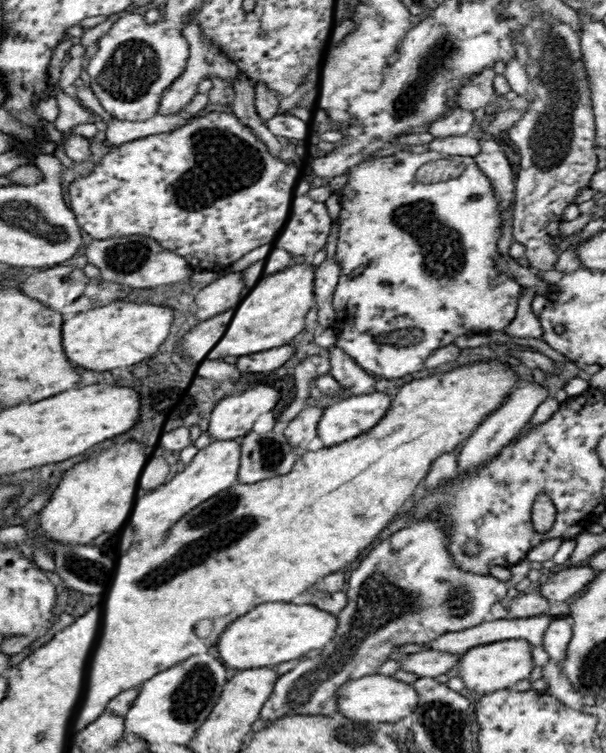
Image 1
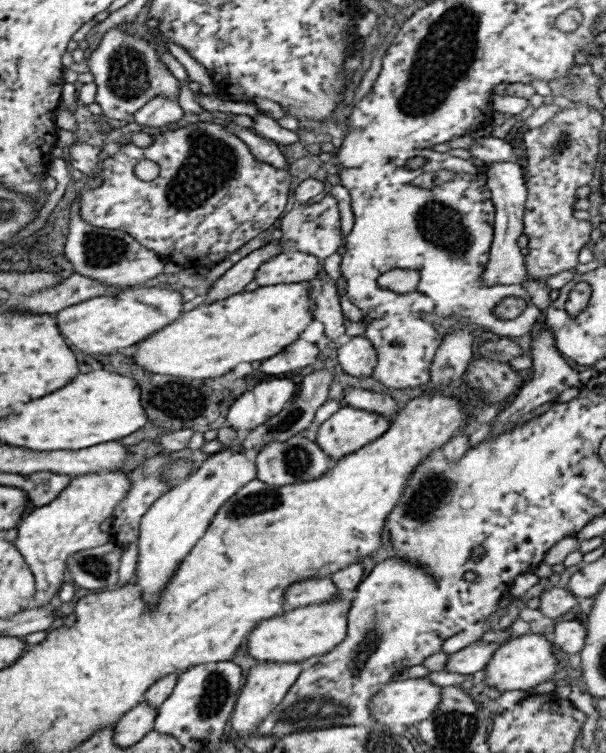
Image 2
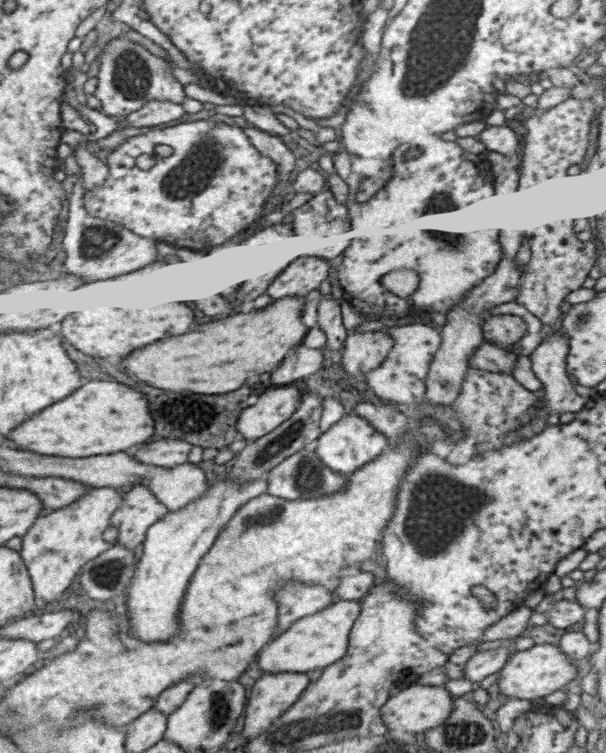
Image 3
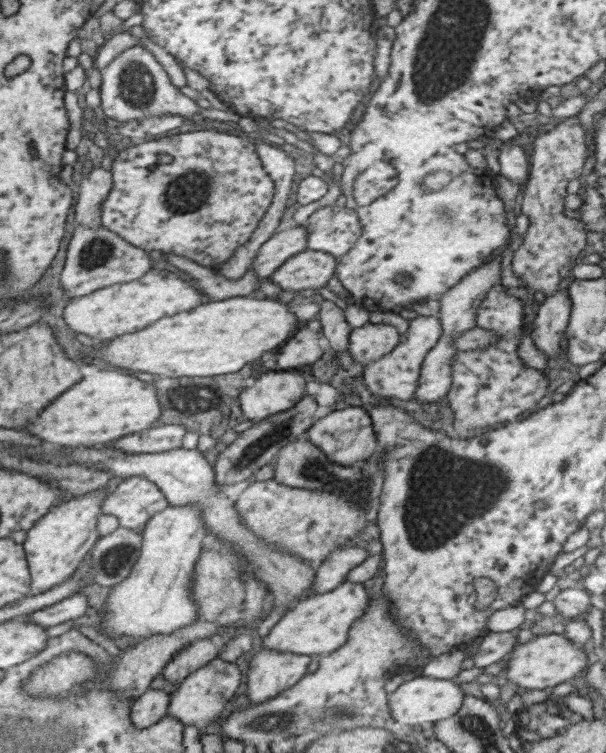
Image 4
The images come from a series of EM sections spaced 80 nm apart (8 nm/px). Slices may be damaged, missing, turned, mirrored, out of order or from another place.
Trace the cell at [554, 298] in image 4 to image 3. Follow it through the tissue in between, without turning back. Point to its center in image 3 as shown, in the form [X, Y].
[548, 362]

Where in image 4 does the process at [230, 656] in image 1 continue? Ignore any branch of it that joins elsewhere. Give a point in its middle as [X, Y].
[318, 625]

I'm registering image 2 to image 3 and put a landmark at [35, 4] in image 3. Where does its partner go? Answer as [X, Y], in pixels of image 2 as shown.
[35, 6]

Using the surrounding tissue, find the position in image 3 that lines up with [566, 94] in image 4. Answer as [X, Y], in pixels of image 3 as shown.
[563, 80]

